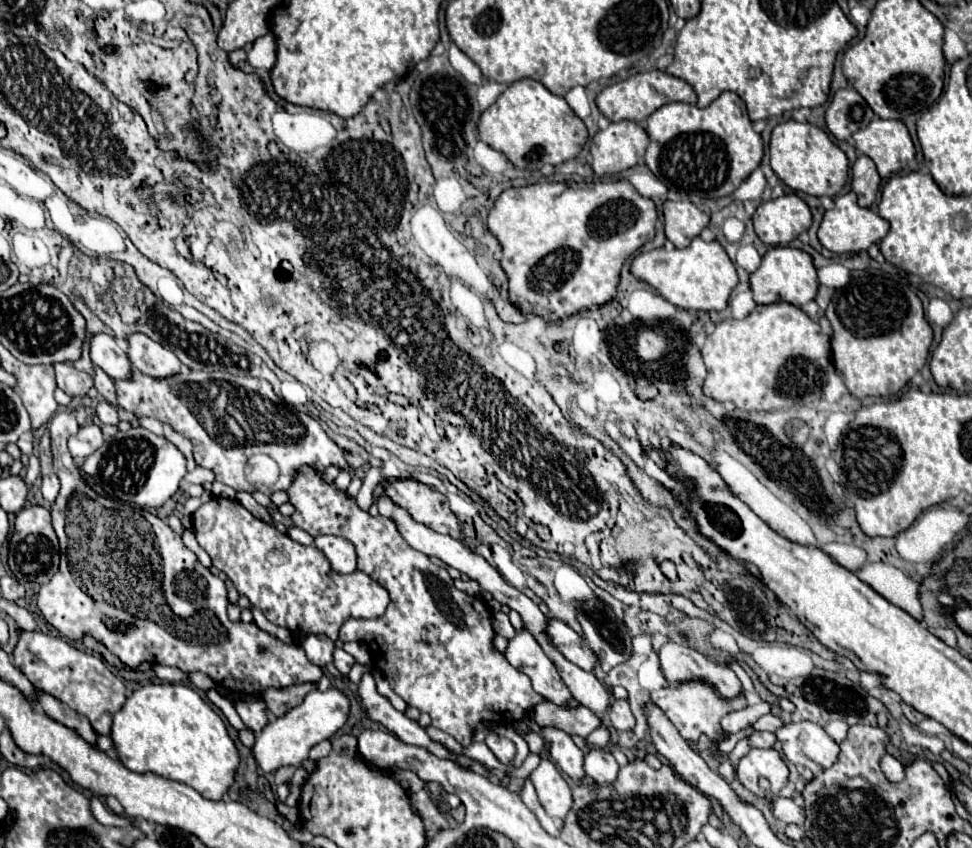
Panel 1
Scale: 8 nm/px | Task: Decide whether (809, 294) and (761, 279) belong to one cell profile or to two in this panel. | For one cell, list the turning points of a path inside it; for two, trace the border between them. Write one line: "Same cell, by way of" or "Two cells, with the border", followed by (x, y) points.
Same cell, by way of (804, 286)

